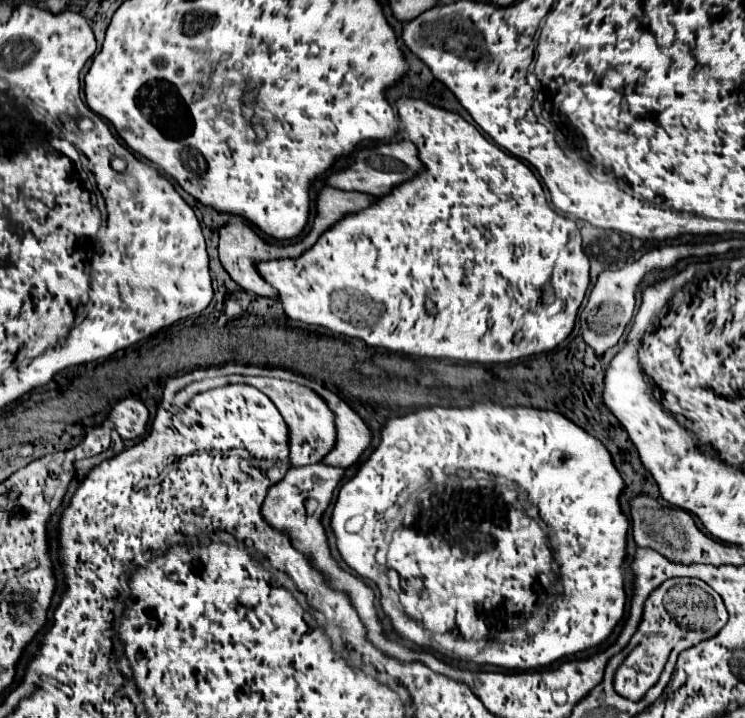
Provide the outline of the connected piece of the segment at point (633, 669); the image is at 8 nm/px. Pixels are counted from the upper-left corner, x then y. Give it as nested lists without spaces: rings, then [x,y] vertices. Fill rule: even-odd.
[[[657,589],[647,597],[647,601],[643,605],[643,617],[639,623],[639,631],[643,633],[643,639],[627,655],[627,659],[617,667],[615,677],[613,677],[615,691],[629,701],[639,701],[657,683],[657,677],[661,675],[661,669],[663,669],[671,649],[675,647],[675,643],[679,641],[679,635],[683,631],[681,627],[675,625],[677,621],[673,621],[673,617],[669,617],[669,611],[665,609],[665,605],[661,605],[661,597],[665,597],[665,591],[657,591]],[[663,625],[669,625],[667,635],[663,635]]]

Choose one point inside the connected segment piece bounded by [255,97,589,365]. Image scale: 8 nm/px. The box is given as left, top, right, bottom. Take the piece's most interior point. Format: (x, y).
(410, 273)

